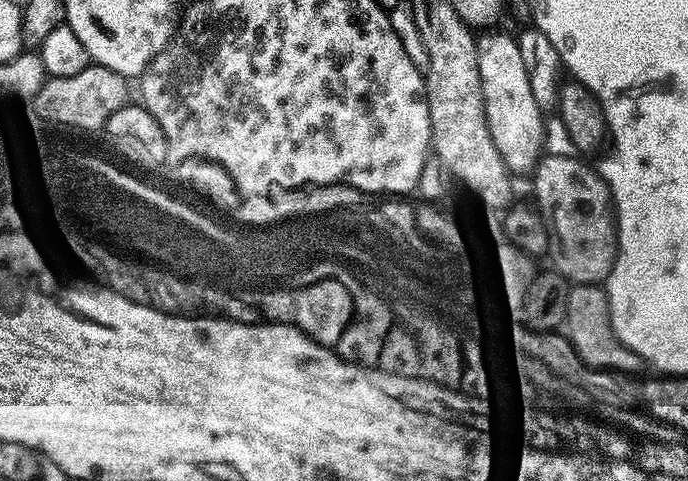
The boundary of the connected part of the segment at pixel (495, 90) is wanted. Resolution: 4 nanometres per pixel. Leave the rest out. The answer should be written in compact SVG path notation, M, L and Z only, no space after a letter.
M484 30L476 36L478 74L482 78L486 122L490 126L490 138L494 138L494 146L498 146L498 154L502 154L506 166L513 173L527 173L535 169L537 160L545 151L546 116L531 93L531 78L522 62L517 37L494 31Z

